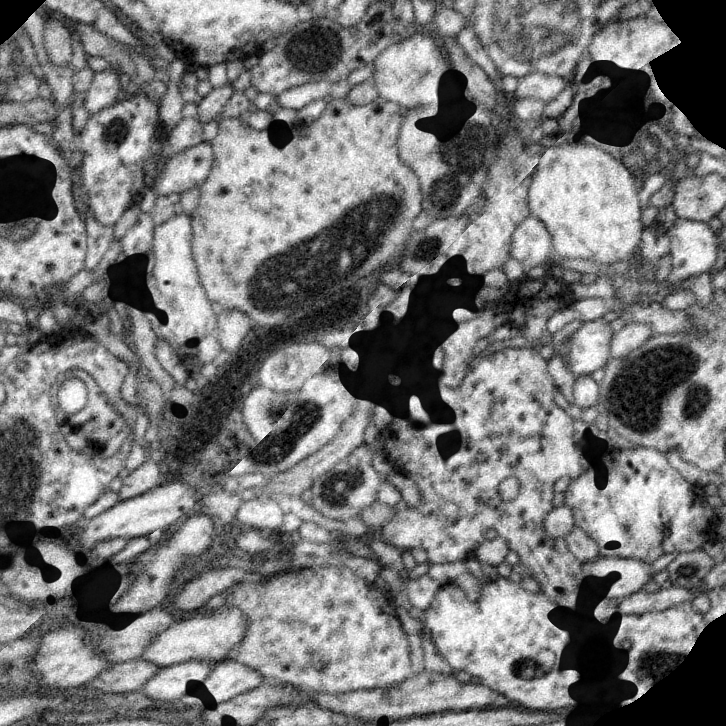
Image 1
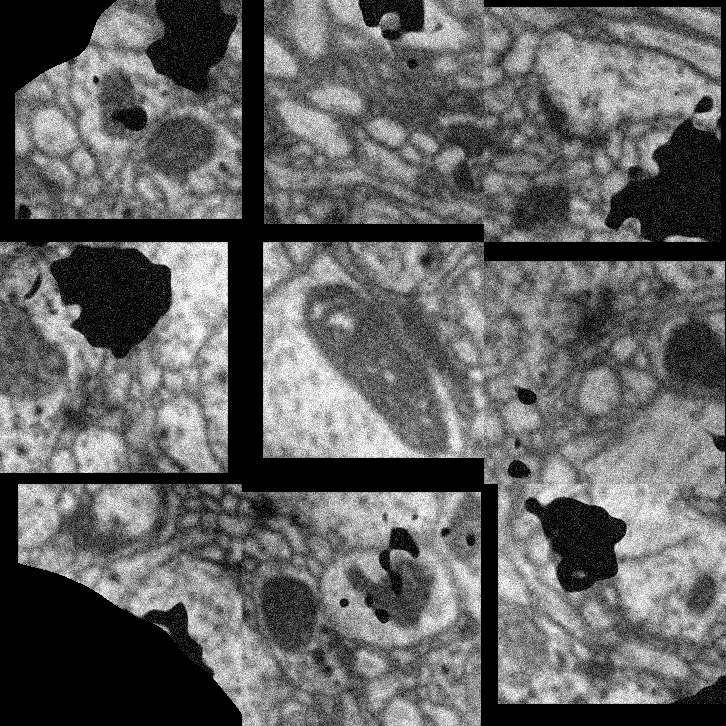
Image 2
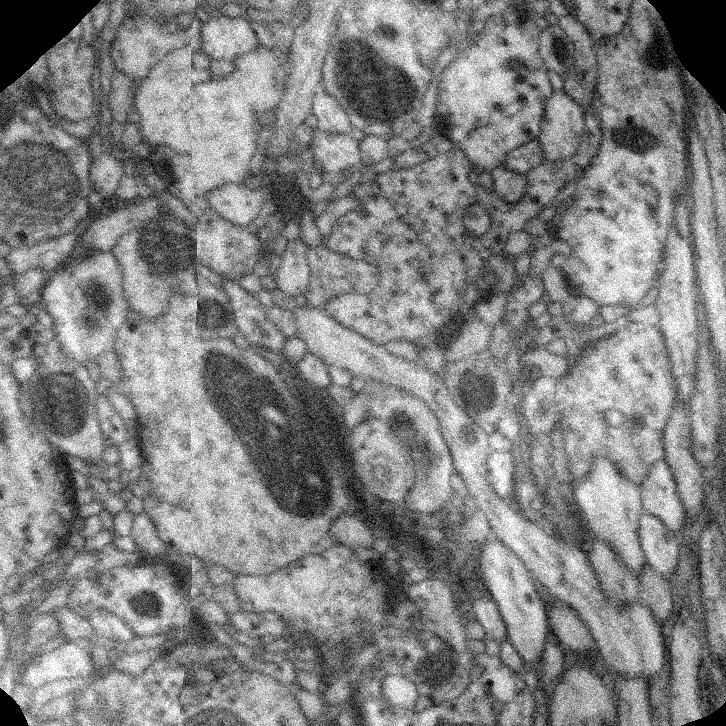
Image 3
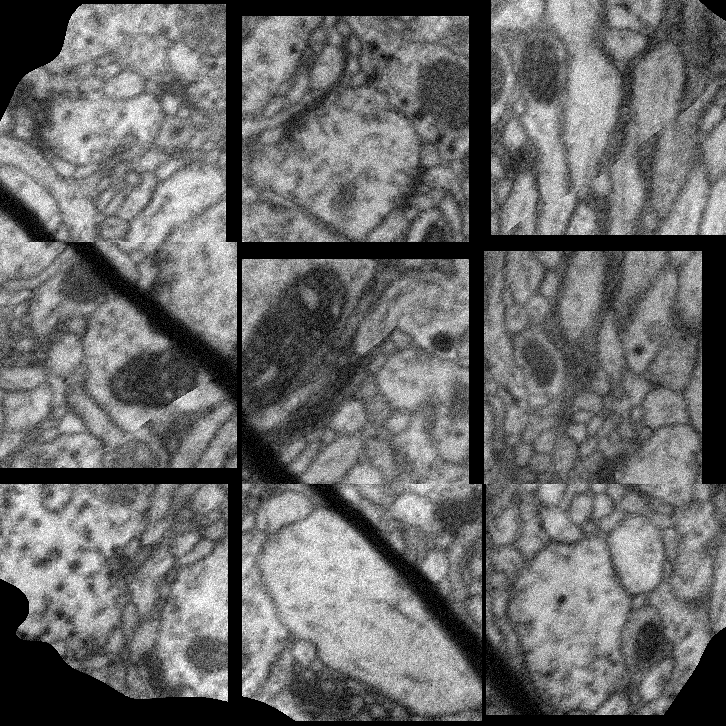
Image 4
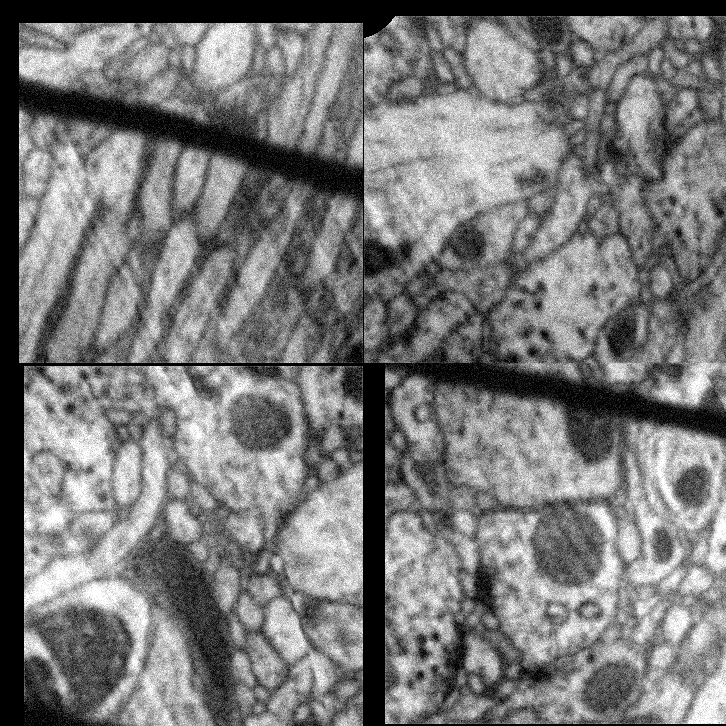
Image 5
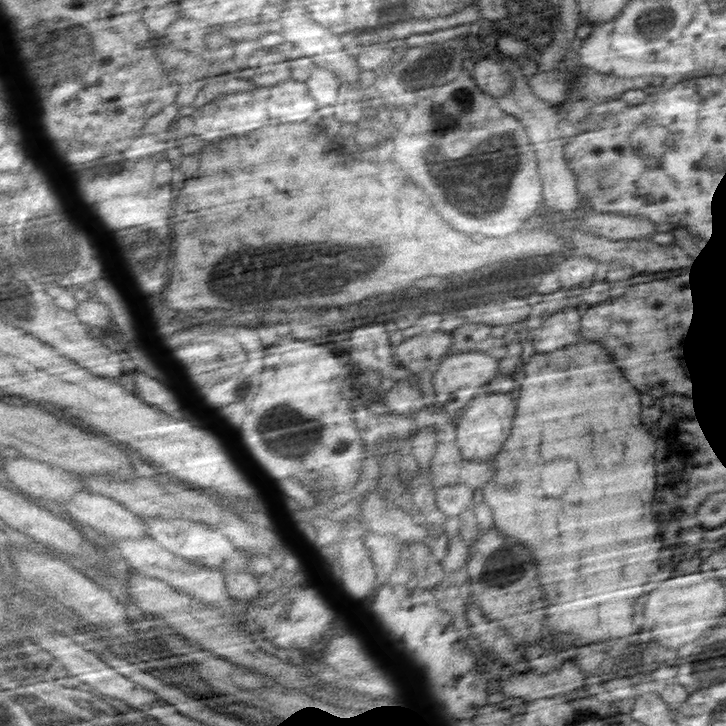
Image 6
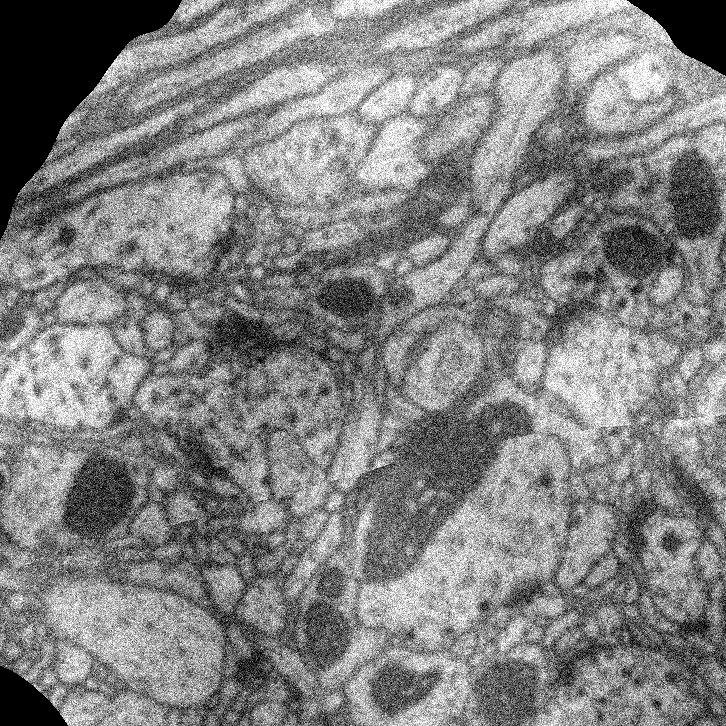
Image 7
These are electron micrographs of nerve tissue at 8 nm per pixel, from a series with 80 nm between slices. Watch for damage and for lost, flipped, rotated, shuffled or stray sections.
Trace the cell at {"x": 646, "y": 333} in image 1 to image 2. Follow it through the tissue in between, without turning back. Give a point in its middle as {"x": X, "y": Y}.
{"x": 638, "y": 385}

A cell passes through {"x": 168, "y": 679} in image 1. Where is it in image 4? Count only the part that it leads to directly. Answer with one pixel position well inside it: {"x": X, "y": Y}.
{"x": 718, "y": 217}

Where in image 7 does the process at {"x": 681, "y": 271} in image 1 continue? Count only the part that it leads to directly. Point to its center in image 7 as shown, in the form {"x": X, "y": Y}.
{"x": 74, "y": 665}

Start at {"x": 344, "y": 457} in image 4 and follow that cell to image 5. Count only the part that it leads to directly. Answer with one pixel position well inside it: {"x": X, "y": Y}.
{"x": 269, "y": 670}

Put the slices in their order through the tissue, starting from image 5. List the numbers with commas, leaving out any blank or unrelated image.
5, 6, 4, 2, 7, 3, 1

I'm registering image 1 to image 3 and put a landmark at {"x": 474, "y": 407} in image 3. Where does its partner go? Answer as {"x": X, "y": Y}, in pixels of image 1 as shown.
{"x": 324, "y": 491}

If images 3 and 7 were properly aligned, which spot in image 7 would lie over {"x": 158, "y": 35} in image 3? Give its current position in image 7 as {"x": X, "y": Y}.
{"x": 128, "y": 712}

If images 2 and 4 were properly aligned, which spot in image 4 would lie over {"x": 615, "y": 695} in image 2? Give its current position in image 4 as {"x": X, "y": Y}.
{"x": 98, "y": 594}

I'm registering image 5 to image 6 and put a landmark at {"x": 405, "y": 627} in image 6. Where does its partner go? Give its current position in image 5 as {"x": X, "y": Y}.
{"x": 522, "y": 319}

